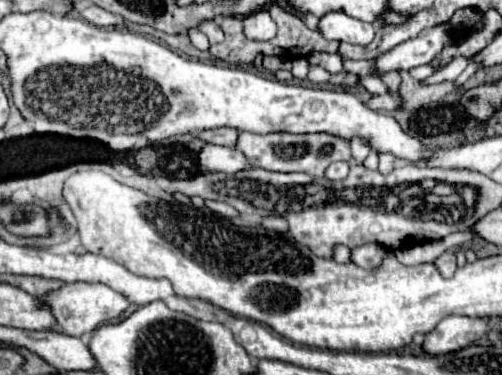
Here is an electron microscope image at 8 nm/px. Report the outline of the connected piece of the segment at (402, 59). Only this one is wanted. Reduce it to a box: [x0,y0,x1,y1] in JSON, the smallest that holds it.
[375,24,451,74]

